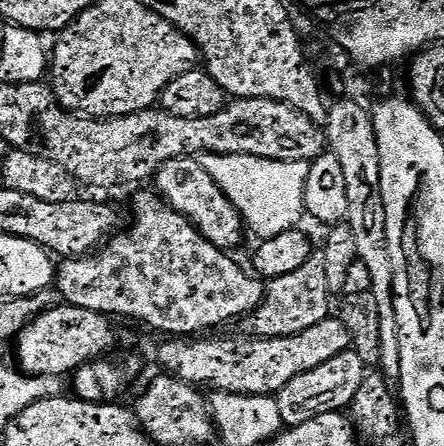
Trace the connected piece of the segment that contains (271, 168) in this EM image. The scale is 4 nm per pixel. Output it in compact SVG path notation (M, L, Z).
M205 155L202 156L203 167L213 177L213 181L225 192L239 214L243 216L244 224L260 240L272 239L286 231L296 230L299 223L305 219L303 209L303 190L307 180L307 163L282 163L276 159L258 159L252 155Z

